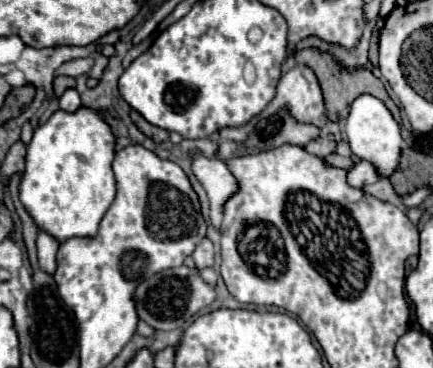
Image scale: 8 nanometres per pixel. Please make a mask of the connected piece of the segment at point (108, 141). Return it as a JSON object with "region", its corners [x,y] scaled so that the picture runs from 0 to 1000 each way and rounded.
{"region":[[[187,291],[173,307],[127,302],[109,334],[90,340],[62,399],[62,443],[48,476],[48,552],[81,595],[85,617],[113,639],[150,655],[159,644],[215,644],[229,601],[266,541],[266,476],[256,443],[266,432],[266,367],[256,340],[233,318],[229,302]]]}

